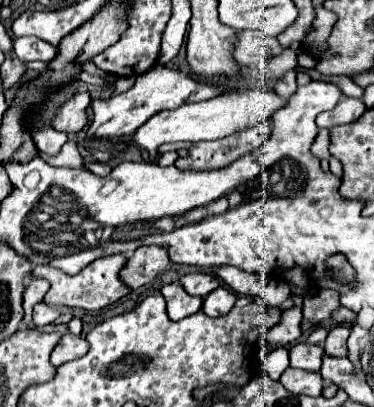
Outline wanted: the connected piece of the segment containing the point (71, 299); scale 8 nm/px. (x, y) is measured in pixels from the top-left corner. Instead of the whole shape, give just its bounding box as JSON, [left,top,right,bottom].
[26,254,128,310]

